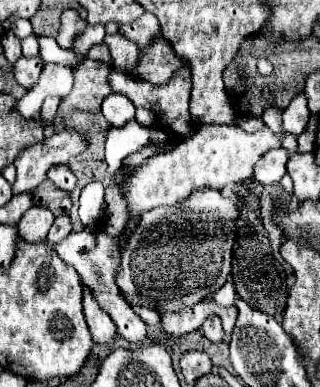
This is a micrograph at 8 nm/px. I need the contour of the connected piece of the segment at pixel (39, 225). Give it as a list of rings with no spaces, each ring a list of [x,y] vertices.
[[[33,206],[23,214],[23,218],[17,224],[19,236],[25,242],[45,242],[53,220],[55,220],[55,216],[49,210],[41,208],[41,206]]]

